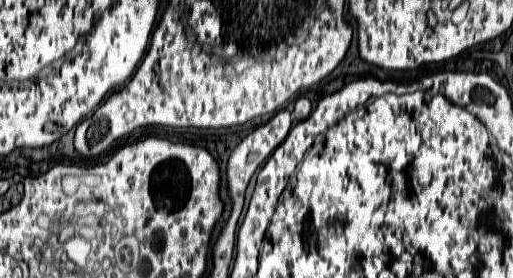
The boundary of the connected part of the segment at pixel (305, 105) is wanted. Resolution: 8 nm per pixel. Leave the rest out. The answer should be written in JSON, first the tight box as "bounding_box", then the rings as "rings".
{"bounding_box":[291,95,311,121],"rings":[[[301,95],[301,97],[295,101],[295,109],[293,109],[291,117],[293,117],[293,121],[303,121],[303,119],[309,117],[309,113],[311,113],[311,103],[309,103],[307,97]]]}

